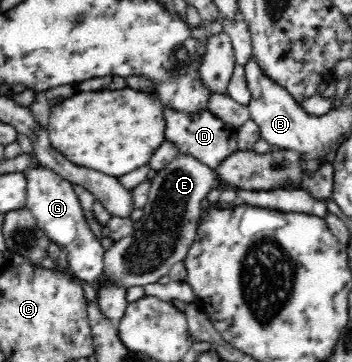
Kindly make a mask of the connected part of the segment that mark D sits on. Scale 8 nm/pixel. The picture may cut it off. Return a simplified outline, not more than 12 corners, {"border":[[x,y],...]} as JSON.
{"border":[[163,105],[165,138],[215,170],[238,151],[238,129],[207,110]]}

